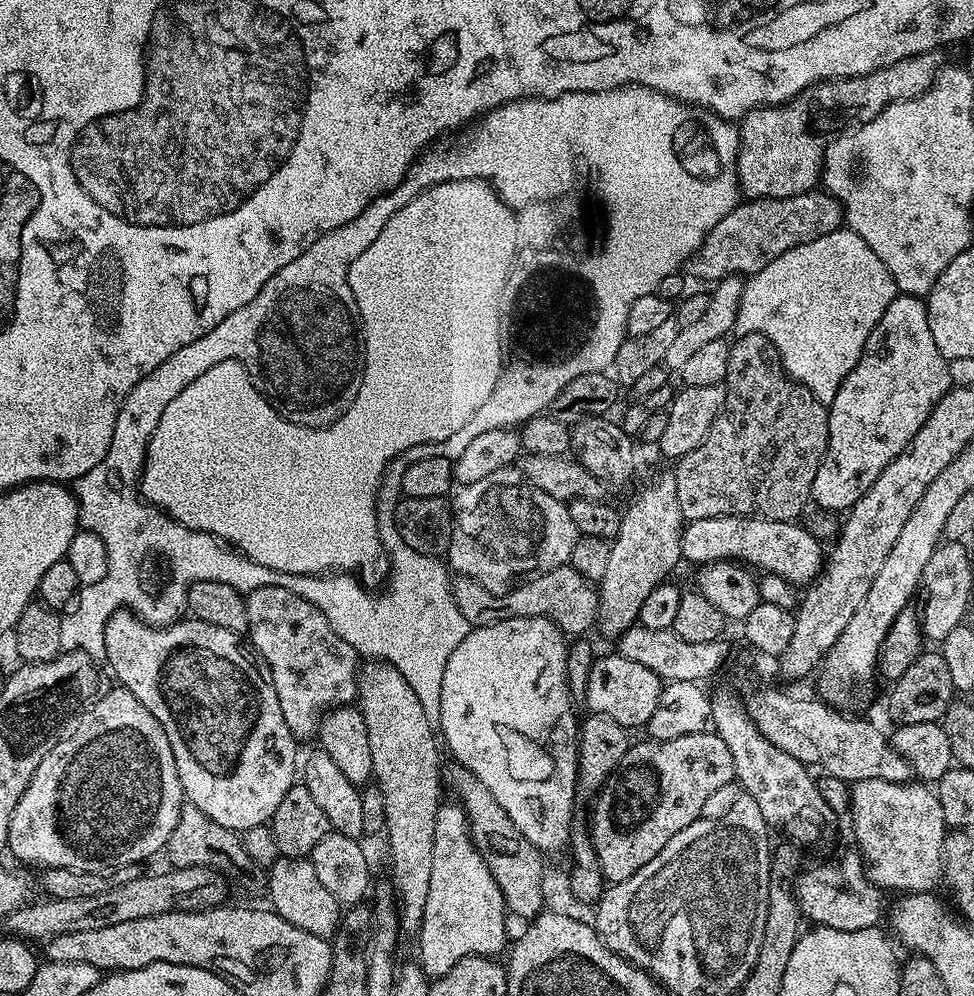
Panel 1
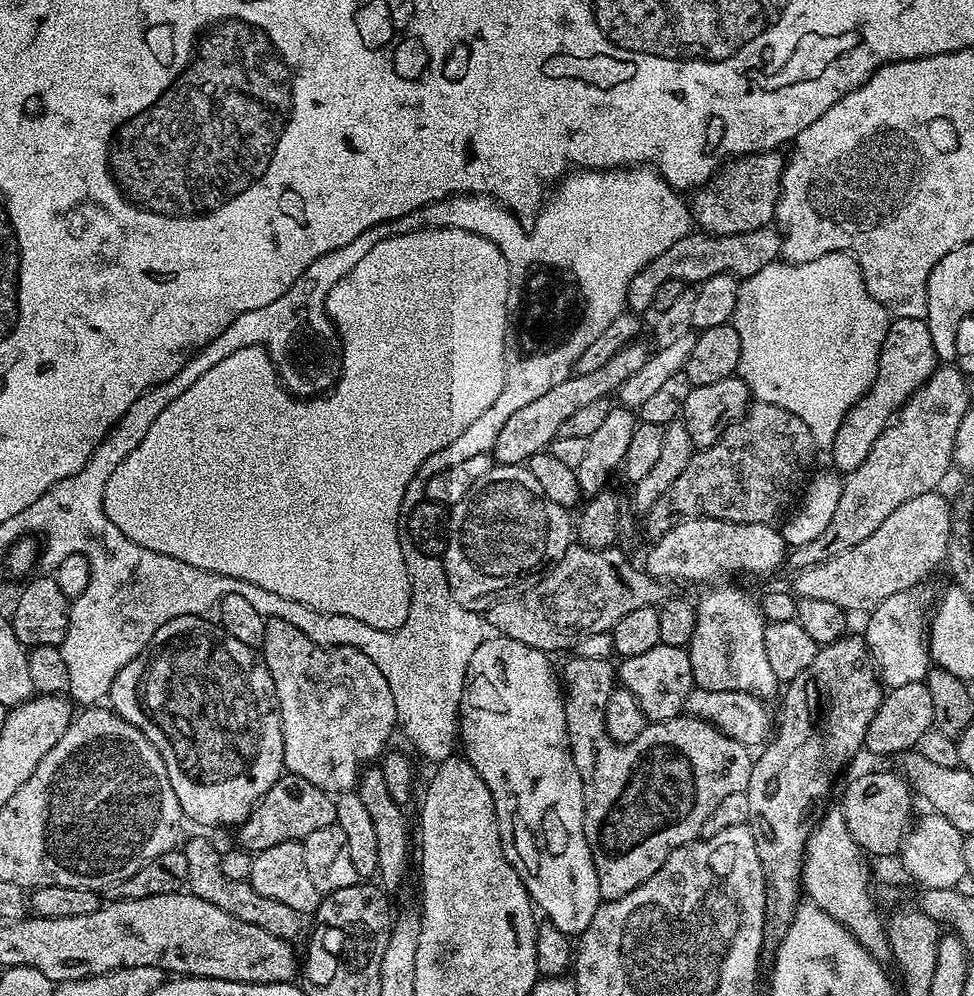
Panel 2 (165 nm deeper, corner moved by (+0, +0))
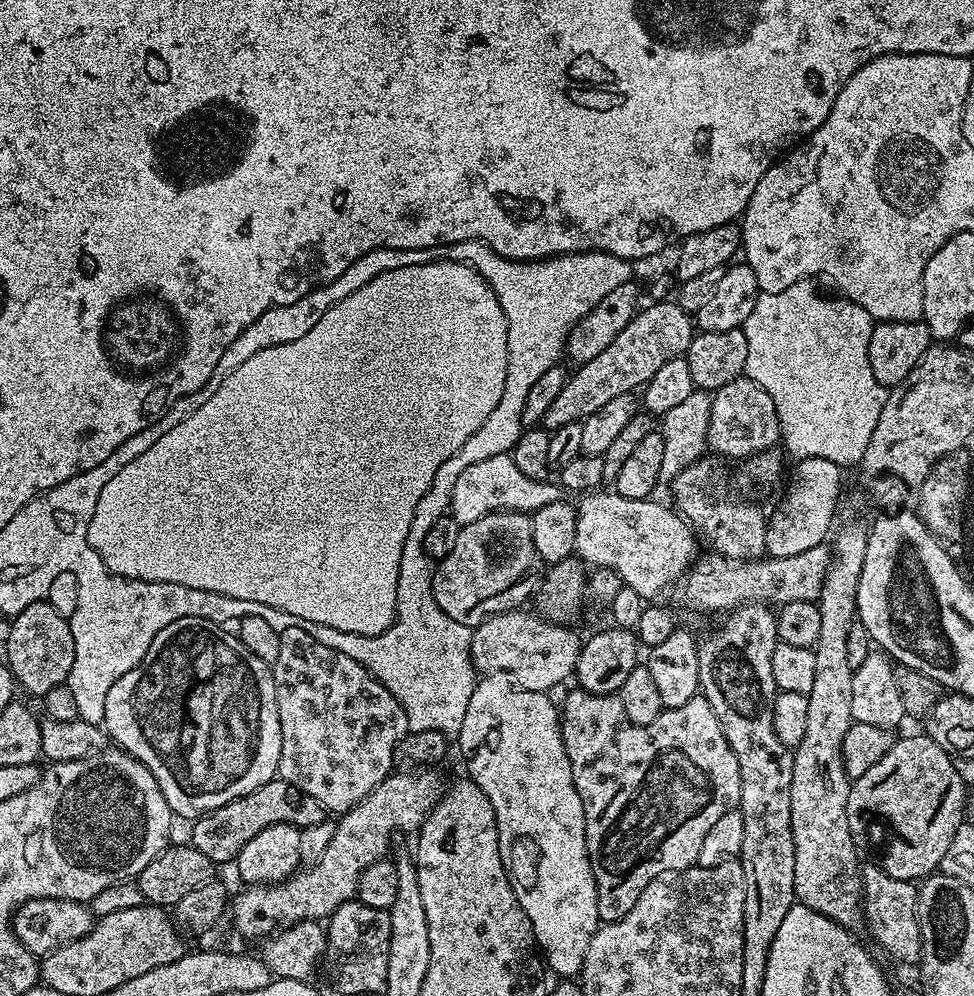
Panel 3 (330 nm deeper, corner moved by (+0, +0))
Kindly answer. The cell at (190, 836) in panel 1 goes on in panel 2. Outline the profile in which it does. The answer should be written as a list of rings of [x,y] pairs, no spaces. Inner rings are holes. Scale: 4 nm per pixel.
[[[196,836],[188,845],[183,845],[182,851],[188,871],[186,888],[193,896],[226,910],[226,914],[234,914],[234,918],[242,918],[242,922],[250,922],[250,926],[260,926],[271,936],[295,941],[295,936],[300,932],[301,912],[291,906],[282,906],[282,902],[274,902],[274,898],[262,898],[262,894],[258,894],[258,890],[254,890],[247,880],[226,878],[226,874],[220,872],[220,852],[210,841]]]

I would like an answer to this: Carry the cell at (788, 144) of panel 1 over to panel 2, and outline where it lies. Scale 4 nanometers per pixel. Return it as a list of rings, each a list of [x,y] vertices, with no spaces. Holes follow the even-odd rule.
[[[769,150],[738,156],[722,174],[713,176],[690,200],[695,227],[710,236],[746,234],[750,230],[769,227],[774,220],[776,199],[780,197],[780,179],[784,173],[785,157],[776,155],[780,154]]]

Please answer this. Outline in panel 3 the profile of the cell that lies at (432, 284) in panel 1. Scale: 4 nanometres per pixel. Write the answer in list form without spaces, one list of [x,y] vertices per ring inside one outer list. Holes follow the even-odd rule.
[[[427,260],[422,266],[398,266],[394,270],[386,270],[366,286],[358,286],[354,294],[346,294],[342,302],[330,306],[318,322],[314,322],[314,327],[306,330],[302,338],[294,338],[294,342],[286,342],[278,346],[270,346],[266,350],[258,350],[258,354],[253,354],[251,358],[246,358],[242,366],[235,368],[230,374],[222,378],[222,386],[198,406],[178,426],[166,430],[146,454],[138,454],[134,462],[126,462],[106,486],[102,486],[102,494],[98,494],[98,506],[94,506],[94,514],[90,518],[88,527],[88,544],[93,553],[100,561],[107,566],[113,576],[123,576],[125,580],[153,580],[154,582],[174,582],[178,586],[190,586],[194,590],[206,590],[214,594],[226,594],[230,598],[242,598],[246,602],[262,602],[262,606],[274,606],[286,614],[294,614],[306,622],[318,622],[318,626],[330,626],[334,630],[342,630],[346,634],[358,634],[359,636],[377,636],[382,634],[396,621],[396,599],[398,598],[398,562],[402,562],[402,546],[406,542],[406,534],[410,534],[410,522],[414,522],[414,510],[418,510],[418,502],[422,502],[422,494],[430,490],[430,482],[434,482],[434,474],[438,474],[438,466],[450,458],[462,447],[462,442],[490,418],[494,406],[498,406],[498,401],[502,399],[502,389],[506,387],[506,374],[510,364],[510,332],[508,332],[508,315],[506,310],[498,302],[494,290],[487,284],[480,275],[469,266],[469,264],[460,264],[457,260]]]

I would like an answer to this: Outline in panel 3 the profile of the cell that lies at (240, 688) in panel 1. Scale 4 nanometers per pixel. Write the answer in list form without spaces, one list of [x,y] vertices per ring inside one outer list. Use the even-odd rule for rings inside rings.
[[[195,616],[194,618],[178,618],[178,622],[170,622],[158,634],[154,634],[154,642],[150,642],[150,650],[146,650],[146,658],[130,674],[122,674],[114,686],[110,686],[110,694],[106,694],[106,714],[104,715],[103,729],[110,737],[115,747],[124,749],[129,756],[138,762],[144,763],[150,770],[150,774],[156,776],[158,786],[170,806],[170,810],[177,816],[195,818],[201,814],[213,812],[215,808],[221,808],[226,802],[230,802],[239,796],[245,796],[247,792],[256,787],[257,777],[244,776],[252,768],[252,755],[256,752],[256,735],[260,732],[260,700],[252,696],[252,676],[248,673],[246,665],[240,661],[241,653],[223,644],[220,640],[208,636],[208,631],[213,631],[214,625],[208,620]]]

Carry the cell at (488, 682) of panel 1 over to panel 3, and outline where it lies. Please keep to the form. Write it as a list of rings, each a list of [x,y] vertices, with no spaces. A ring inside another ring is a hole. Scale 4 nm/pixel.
[[[490,672],[481,675],[476,681],[474,694],[470,694],[470,706],[466,706],[466,718],[462,718],[462,726],[458,743],[460,752],[464,755],[464,764],[468,767],[467,775],[490,798],[490,806],[494,806],[496,825],[498,826],[498,850],[504,863],[504,868],[511,876],[512,889],[522,906],[526,910],[526,918],[530,918],[532,933],[536,939],[536,947],[542,953],[543,959],[557,972],[560,978],[576,978],[580,975],[580,968],[584,965],[586,950],[590,946],[590,938],[596,933],[602,921],[598,914],[596,901],[596,879],[592,873],[592,863],[586,850],[586,830],[584,829],[584,807],[582,798],[578,798],[578,790],[574,786],[574,778],[570,770],[570,758],[566,758],[566,746],[562,742],[560,733],[560,714],[557,705],[552,705],[551,695],[547,691],[535,692],[524,689],[516,683],[508,672]]]

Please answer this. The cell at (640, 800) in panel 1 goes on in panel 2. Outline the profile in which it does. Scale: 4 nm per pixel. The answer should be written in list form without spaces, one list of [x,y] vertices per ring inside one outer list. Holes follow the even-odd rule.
[[[573,655],[562,668],[562,691],[566,710],[568,749],[584,787],[584,833],[598,874],[598,890],[604,900],[617,900],[642,886],[666,862],[674,850],[701,839],[702,824],[717,809],[722,798],[743,792],[750,782],[753,753],[742,742],[722,734],[709,720],[681,714],[669,720],[657,720],[634,738],[634,742],[616,744],[606,734],[606,701],[618,680],[611,659]]]

